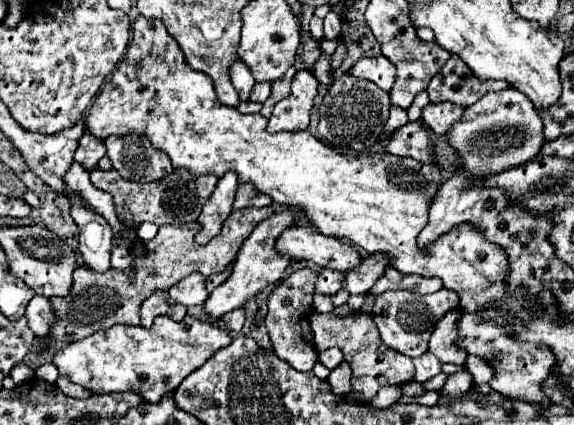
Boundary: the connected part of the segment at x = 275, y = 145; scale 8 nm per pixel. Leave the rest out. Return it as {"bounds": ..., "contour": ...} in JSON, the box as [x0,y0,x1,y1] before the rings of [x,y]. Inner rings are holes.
{"bounds":[88,17,508,321],"contour":[[[136,17],[132,23],[132,39],[128,43],[126,55],[122,63],[118,63],[110,81],[102,87],[96,97],[90,113],[88,113],[88,131],[100,139],[108,135],[126,135],[138,133],[146,135],[154,147],[164,151],[174,167],[184,167],[192,175],[216,175],[222,177],[226,171],[236,171],[240,183],[254,183],[254,187],[272,197],[272,201],[280,205],[292,205],[306,211],[312,225],[318,227],[320,233],[350,239],[354,245],[368,253],[386,253],[390,257],[390,265],[400,273],[416,273],[422,277],[438,277],[446,289],[456,291],[460,297],[460,307],[468,313],[476,313],[482,321],[496,321],[500,311],[490,303],[508,297],[506,287],[506,271],[508,259],[498,245],[486,243],[474,227],[458,227],[450,235],[442,235],[438,243],[430,245],[426,251],[418,251],[416,237],[418,231],[426,225],[426,211],[438,191],[440,171],[434,165],[420,163],[410,157],[398,155],[360,155],[348,157],[336,153],[332,147],[324,145],[308,131],[300,133],[276,133],[270,135],[266,131],[266,119],[256,115],[242,115],[234,107],[226,107],[214,95],[214,87],[206,73],[194,71],[182,59],[182,51],[178,43],[168,35],[166,27],[158,19]]]}

